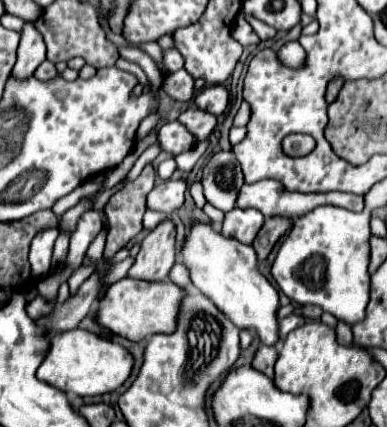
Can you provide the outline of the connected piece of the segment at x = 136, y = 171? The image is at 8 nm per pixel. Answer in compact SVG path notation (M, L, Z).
M156 141L156 143L152 143L140 157L138 157L138 161L136 161L136 165L132 167L132 171L128 173L128 181L134 181L134 177L138 177L140 173L142 173L142 169L144 169L144 165L148 165L148 163L152 163L158 155L160 155L160 151L162 151L162 147L160 147L160 143Z

